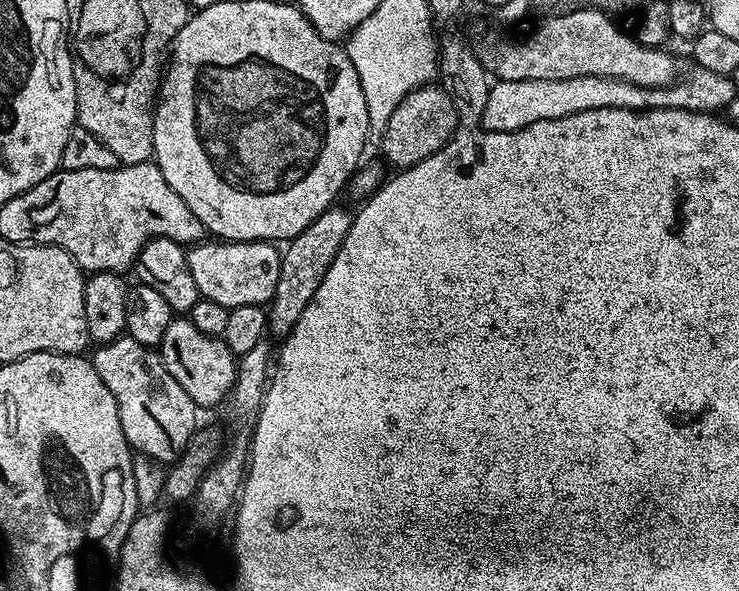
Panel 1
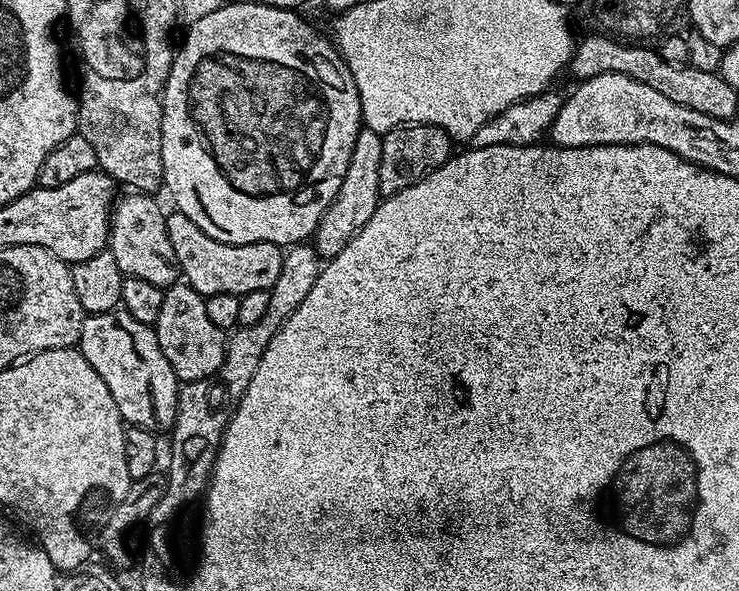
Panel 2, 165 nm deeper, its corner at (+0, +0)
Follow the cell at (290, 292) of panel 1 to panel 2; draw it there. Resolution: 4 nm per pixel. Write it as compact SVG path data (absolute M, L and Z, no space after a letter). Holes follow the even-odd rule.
M361 127L358 138L354 138L354 154L350 154L350 166L346 166L346 178L330 206L322 214L320 224L314 233L314 247L321 258L331 258L342 254L357 228L370 222L370 214L381 202L378 170L382 166L383 135L369 128Z

